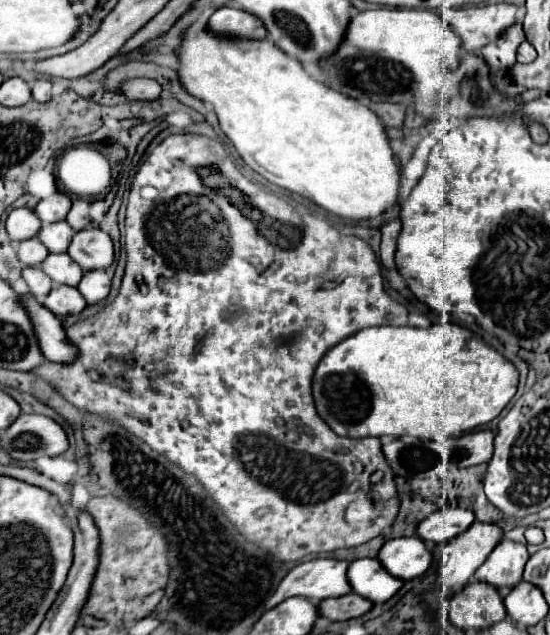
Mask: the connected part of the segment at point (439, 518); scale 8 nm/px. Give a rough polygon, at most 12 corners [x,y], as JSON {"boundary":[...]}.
{"boundary":[[437,509],[417,533],[423,541],[447,543],[475,515],[467,509]]}

